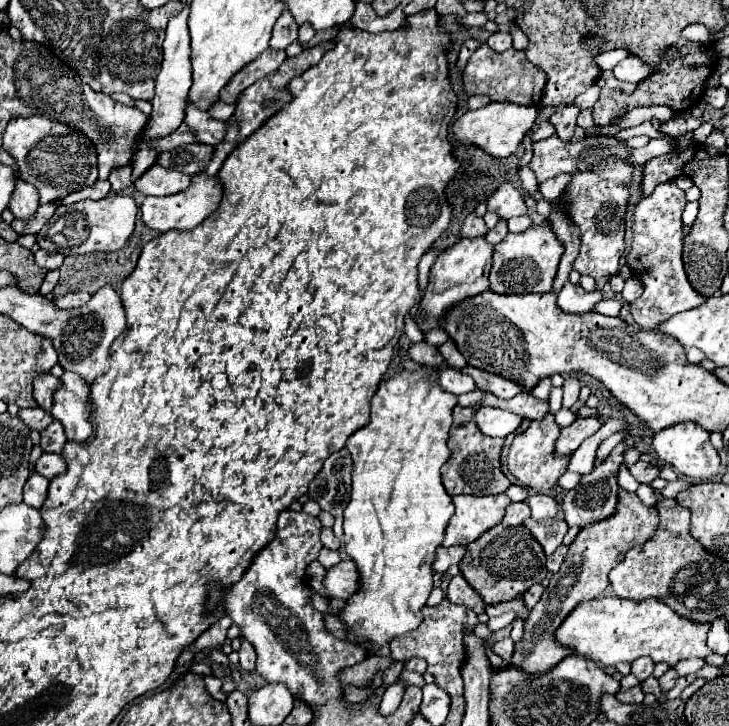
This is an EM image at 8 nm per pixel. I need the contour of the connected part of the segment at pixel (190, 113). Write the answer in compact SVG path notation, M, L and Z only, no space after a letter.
M188 104L184 122L188 124L188 128L194 132L194 136L202 144L218 146L226 136L226 122L214 120L208 112L202 112L202 110L194 108L194 104Z

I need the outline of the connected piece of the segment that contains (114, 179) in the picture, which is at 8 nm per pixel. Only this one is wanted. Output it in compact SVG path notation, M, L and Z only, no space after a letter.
M120 166L120 168L114 168L110 172L110 184L112 184L112 190L114 192L122 192L124 188L128 188L132 182L130 182L130 174L132 174L132 168L130 166Z

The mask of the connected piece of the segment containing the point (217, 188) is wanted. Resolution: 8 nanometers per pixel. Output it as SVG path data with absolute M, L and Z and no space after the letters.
M198 172L192 176L190 188L186 192L170 194L164 198L158 196L146 196L142 204L142 220L148 228L168 232L168 230L192 230L198 224L202 224L220 204L222 200L222 184L218 176L206 176L206 172Z

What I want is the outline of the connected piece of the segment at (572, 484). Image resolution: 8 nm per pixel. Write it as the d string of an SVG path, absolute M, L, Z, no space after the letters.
M565 472L559 479L558 485L565 490L575 488L581 479L581 475L575 472Z

